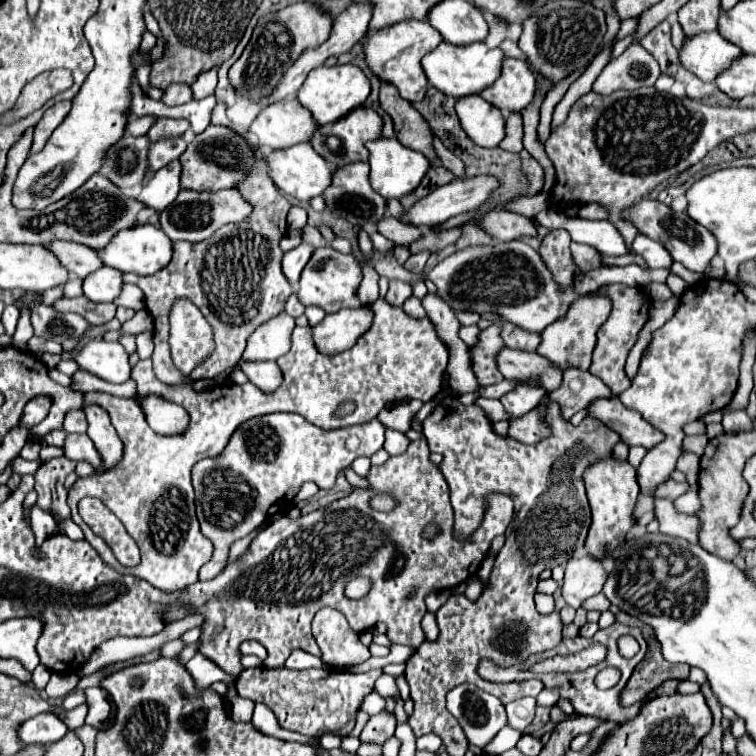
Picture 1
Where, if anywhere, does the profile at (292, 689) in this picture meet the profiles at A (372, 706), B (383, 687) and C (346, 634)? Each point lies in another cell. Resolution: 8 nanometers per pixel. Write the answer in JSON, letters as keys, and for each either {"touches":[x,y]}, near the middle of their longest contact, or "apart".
{"A":{"touches":[363,698]},"B":{"touches":[375,681]},"C":{"touches":[336,668]}}

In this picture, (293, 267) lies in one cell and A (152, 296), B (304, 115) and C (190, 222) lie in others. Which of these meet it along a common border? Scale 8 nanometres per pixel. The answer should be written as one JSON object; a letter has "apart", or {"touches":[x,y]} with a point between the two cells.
{"A":{"touches":[284,275]},"B":"apart","C":"apart"}

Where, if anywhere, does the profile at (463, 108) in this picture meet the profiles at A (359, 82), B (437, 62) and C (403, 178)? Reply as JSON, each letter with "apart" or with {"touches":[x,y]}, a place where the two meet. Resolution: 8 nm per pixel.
{"A":"apart","B":{"touches":[468,95]},"C":"apart"}

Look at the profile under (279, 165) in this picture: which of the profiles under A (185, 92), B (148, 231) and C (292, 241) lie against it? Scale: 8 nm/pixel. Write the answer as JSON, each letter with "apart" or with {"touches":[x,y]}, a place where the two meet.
{"A":"apart","B":"apart","C":"apart"}

